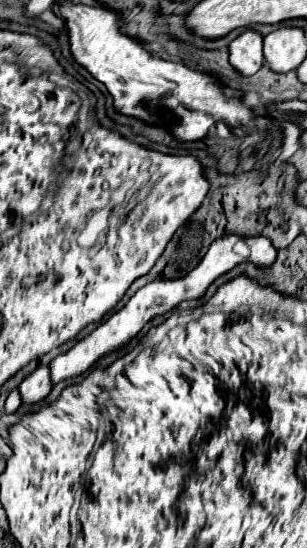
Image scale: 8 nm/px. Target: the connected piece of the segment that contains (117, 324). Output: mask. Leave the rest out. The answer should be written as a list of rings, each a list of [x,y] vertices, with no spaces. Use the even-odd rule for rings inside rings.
[[[228,235],[228,237],[220,237],[220,241],[214,241],[206,253],[206,257],[200,261],[200,265],[190,271],[186,277],[180,279],[160,279],[160,281],[152,281],[148,285],[144,285],[142,289],[138,289],[132,299],[120,309],[116,311],[108,321],[100,323],[88,337],[84,337],[82,341],[78,341],[68,353],[58,355],[52,361],[52,383],[60,383],[64,379],[70,377],[78,377],[82,373],[86,373],[92,365],[96,365],[100,359],[108,357],[110,353],[122,349],[124,345],[128,345],[140,331],[142,327],[158,317],[168,313],[170,309],[174,309],[178,303],[182,301],[192,301],[192,299],[200,299],[204,297],[206,289],[210,287],[210,283],[214,279],[218,279],[220,275],[228,273],[230,269],[234,269],[236,265],[250,261],[260,269],[270,267],[276,261],[276,249],[272,247],[272,243],[266,237],[236,237],[236,235]]]

